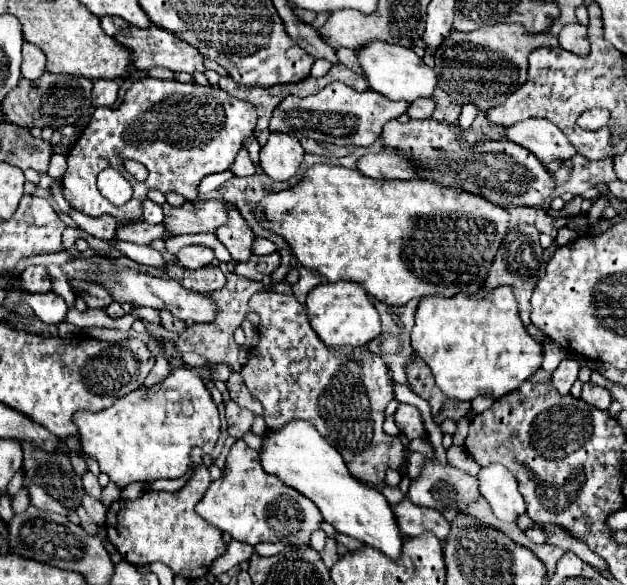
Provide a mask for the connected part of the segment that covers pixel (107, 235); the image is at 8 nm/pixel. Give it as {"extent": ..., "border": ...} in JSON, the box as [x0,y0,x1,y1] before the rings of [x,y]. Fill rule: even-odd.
{"extent":[70,210,118,240],"border":[[[70,210],[70,218],[78,224],[78,228],[82,228],[86,234],[94,236],[94,238],[100,238],[100,240],[112,240],[114,234],[116,234],[116,228],[118,228],[118,222],[112,214],[104,214],[100,218],[92,218],[92,216],[86,216],[78,210]]]}

